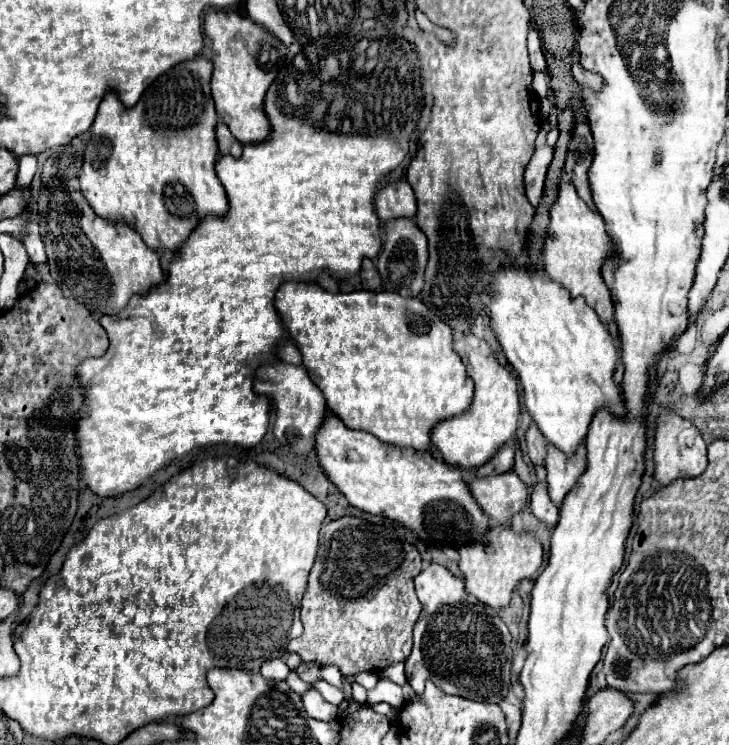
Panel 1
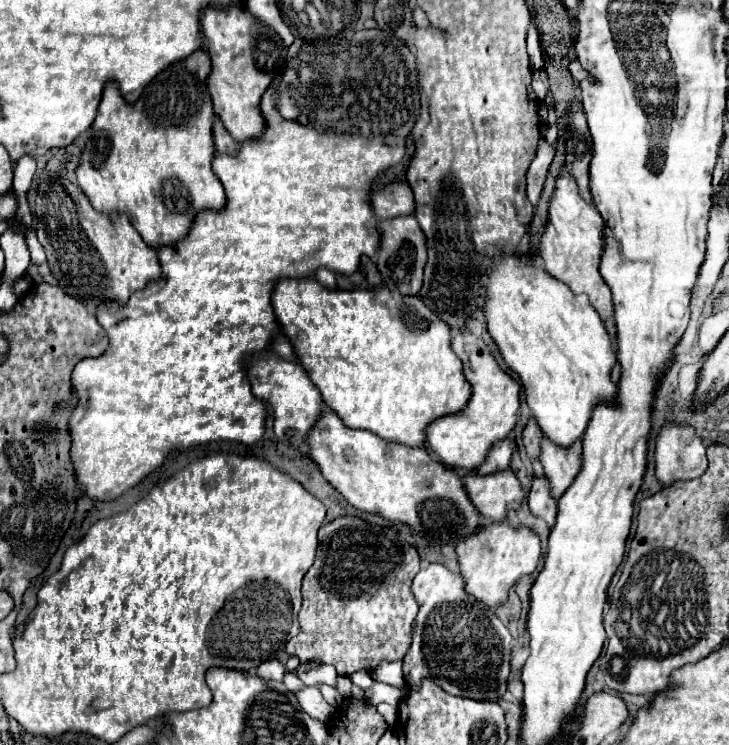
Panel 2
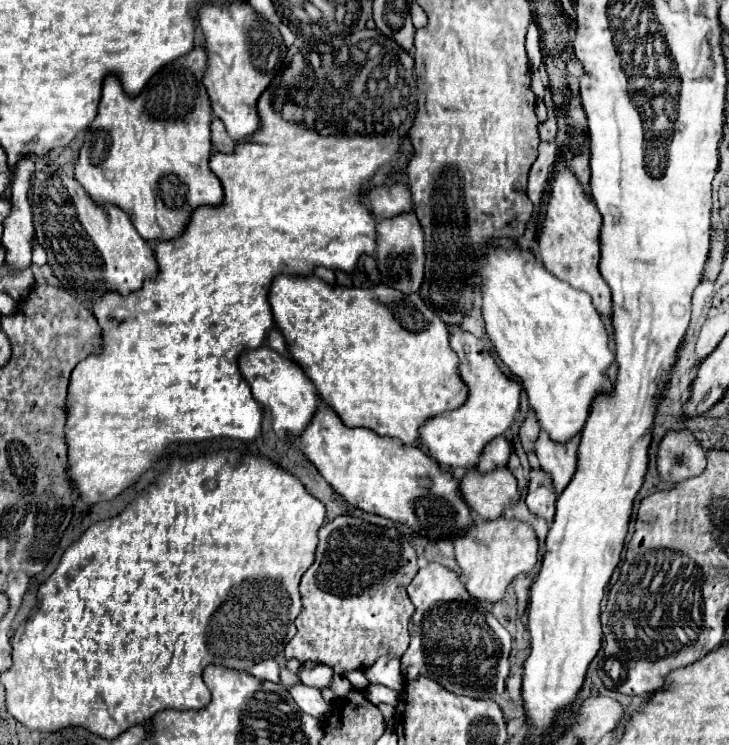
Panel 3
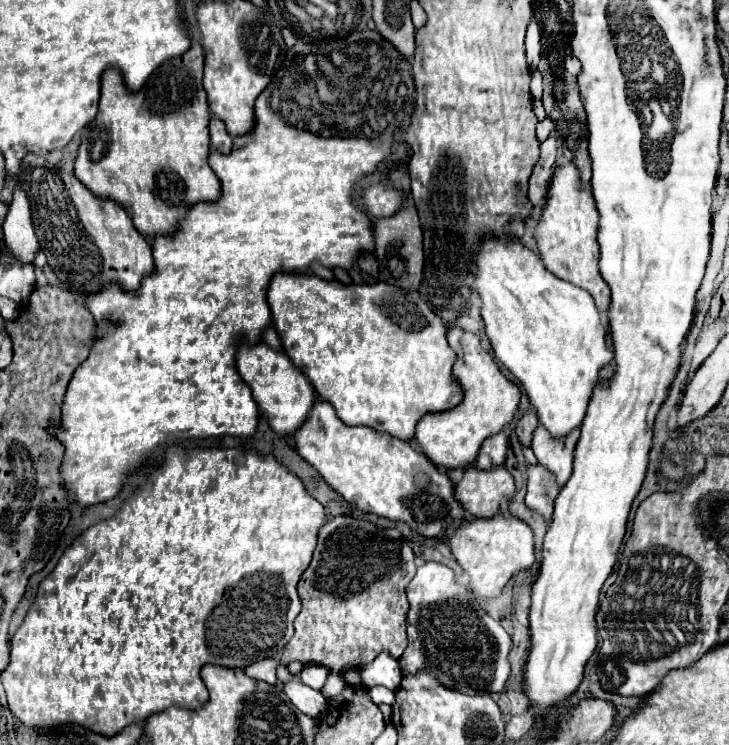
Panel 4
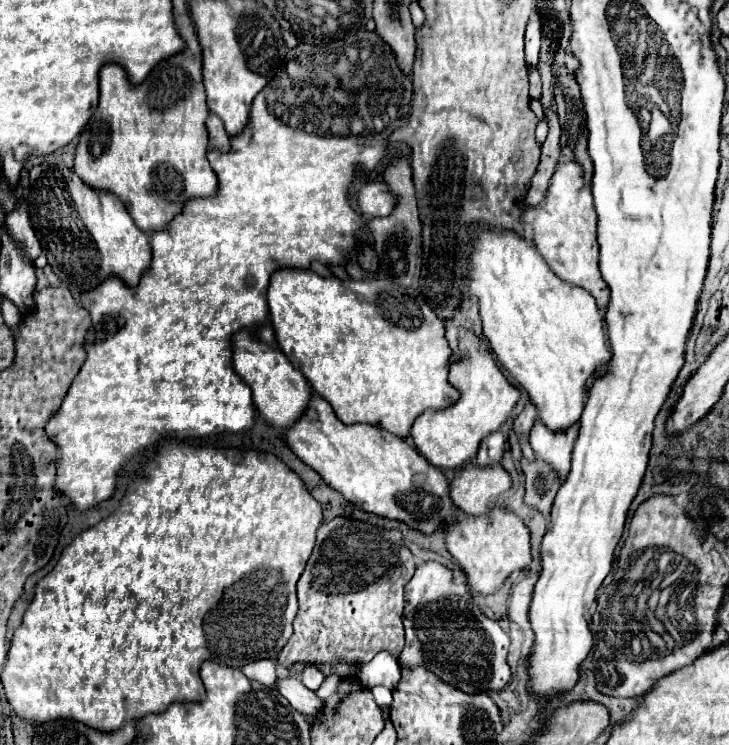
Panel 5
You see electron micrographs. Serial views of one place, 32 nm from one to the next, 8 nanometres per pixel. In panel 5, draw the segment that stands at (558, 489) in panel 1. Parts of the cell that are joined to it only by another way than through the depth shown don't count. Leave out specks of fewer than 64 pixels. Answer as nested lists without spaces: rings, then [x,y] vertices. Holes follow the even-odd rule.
[[[536,420],[530,432],[530,444],[532,444],[534,454],[558,472],[560,482],[564,482],[568,476],[568,470],[572,464],[572,448],[578,436],[578,428],[580,424],[574,424],[568,432],[554,434],[540,420]]]

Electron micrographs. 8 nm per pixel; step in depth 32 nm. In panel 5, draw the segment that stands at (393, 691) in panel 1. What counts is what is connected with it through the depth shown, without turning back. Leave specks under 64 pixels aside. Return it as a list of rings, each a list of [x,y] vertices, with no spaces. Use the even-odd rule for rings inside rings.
[[[374,686],[374,688],[370,688],[370,692],[372,692],[378,706],[390,706],[392,704],[392,690],[388,690],[384,686]]]

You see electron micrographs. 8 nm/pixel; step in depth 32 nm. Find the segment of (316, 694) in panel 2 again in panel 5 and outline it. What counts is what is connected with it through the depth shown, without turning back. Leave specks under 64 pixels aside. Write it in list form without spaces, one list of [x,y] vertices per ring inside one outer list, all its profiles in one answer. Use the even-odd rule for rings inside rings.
[[[290,676],[286,680],[278,680],[276,688],[290,702],[292,708],[296,708],[298,712],[302,712],[306,716],[312,716],[312,714],[316,716],[316,712],[320,712],[324,706],[324,702],[316,696],[316,692],[306,688],[296,676]]]

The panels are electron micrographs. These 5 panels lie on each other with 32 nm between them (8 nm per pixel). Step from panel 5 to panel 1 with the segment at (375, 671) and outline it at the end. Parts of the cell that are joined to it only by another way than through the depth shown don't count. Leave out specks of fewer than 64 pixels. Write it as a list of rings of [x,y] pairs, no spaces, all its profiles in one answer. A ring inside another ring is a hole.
[[[398,664],[398,668],[384,668],[384,670],[380,670],[378,672],[378,676],[380,678],[390,678],[392,682],[396,682],[396,684],[400,684],[400,686],[404,686],[408,680],[406,680],[406,672],[404,672],[404,664]]]

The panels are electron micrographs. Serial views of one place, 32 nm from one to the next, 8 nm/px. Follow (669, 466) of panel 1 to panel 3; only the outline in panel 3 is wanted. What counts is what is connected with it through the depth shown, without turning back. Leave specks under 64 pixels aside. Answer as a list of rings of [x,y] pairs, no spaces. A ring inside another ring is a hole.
[[[688,428],[668,430],[658,444],[656,464],[664,482],[682,482],[704,472],[706,452]]]

